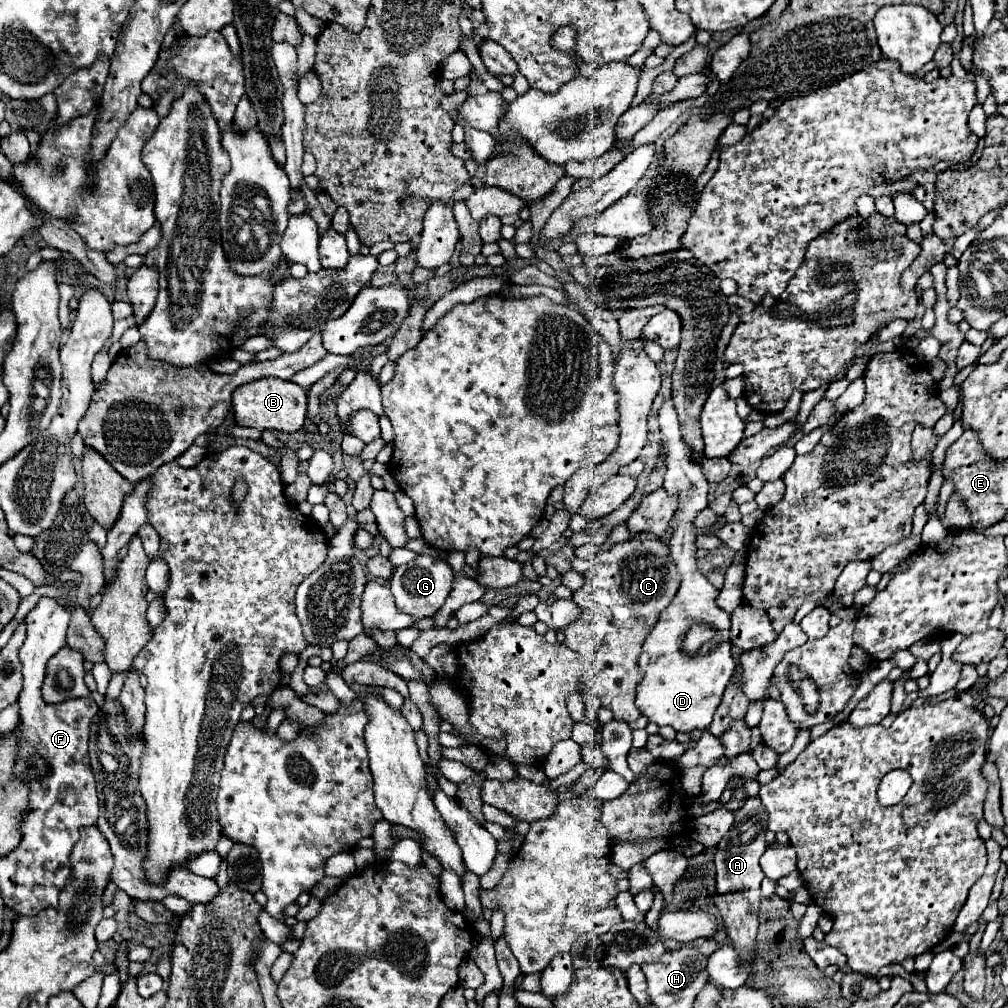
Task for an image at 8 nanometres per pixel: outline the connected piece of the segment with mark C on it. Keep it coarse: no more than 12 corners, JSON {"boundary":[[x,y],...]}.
{"boundary":[[660,539],[616,543],[572,595],[564,643],[632,729],[636,659],[680,575]]}

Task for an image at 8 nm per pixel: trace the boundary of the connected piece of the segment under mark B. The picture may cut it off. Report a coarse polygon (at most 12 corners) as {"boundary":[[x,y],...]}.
{"boundary":[[264,377],[232,395],[236,423],[294,433],[306,421],[300,385]]}

